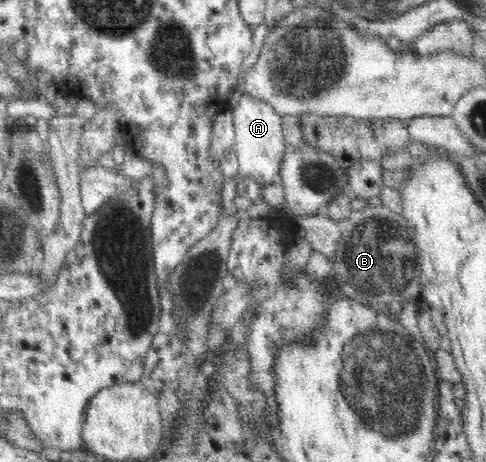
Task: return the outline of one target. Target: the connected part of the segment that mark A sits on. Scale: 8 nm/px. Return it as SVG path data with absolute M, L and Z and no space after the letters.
M248 94L234 96L230 111L236 144L232 149L238 158L239 173L260 185L279 180L282 154L287 145L280 130L279 114L266 101Z

